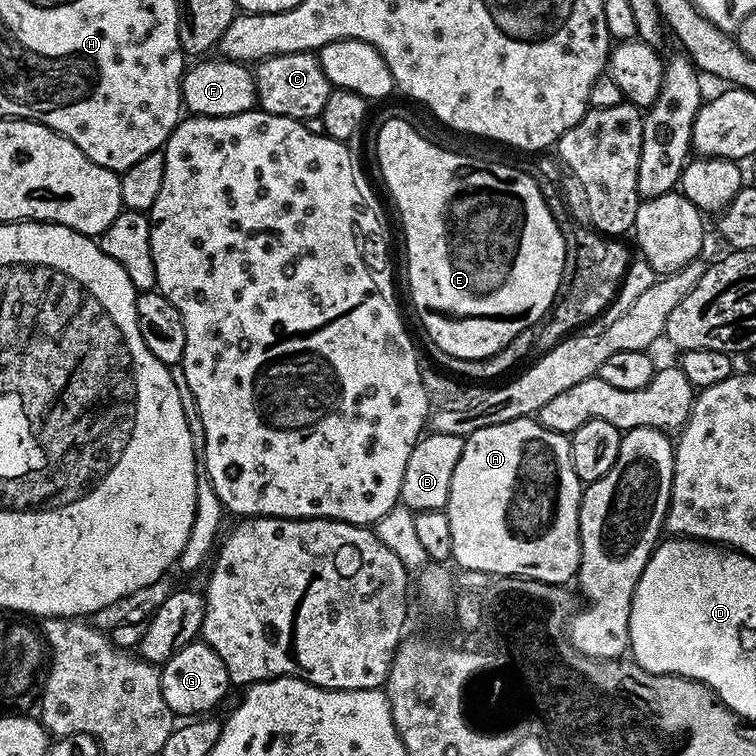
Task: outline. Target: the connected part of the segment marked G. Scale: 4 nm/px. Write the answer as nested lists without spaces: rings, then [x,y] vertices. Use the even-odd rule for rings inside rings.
[[[193,642],[182,646],[182,650],[175,652],[160,668],[160,685],[162,698],[166,698],[166,706],[180,718],[200,718],[211,708],[216,708],[224,700],[224,695],[230,689],[228,667],[222,658],[203,642]]]

